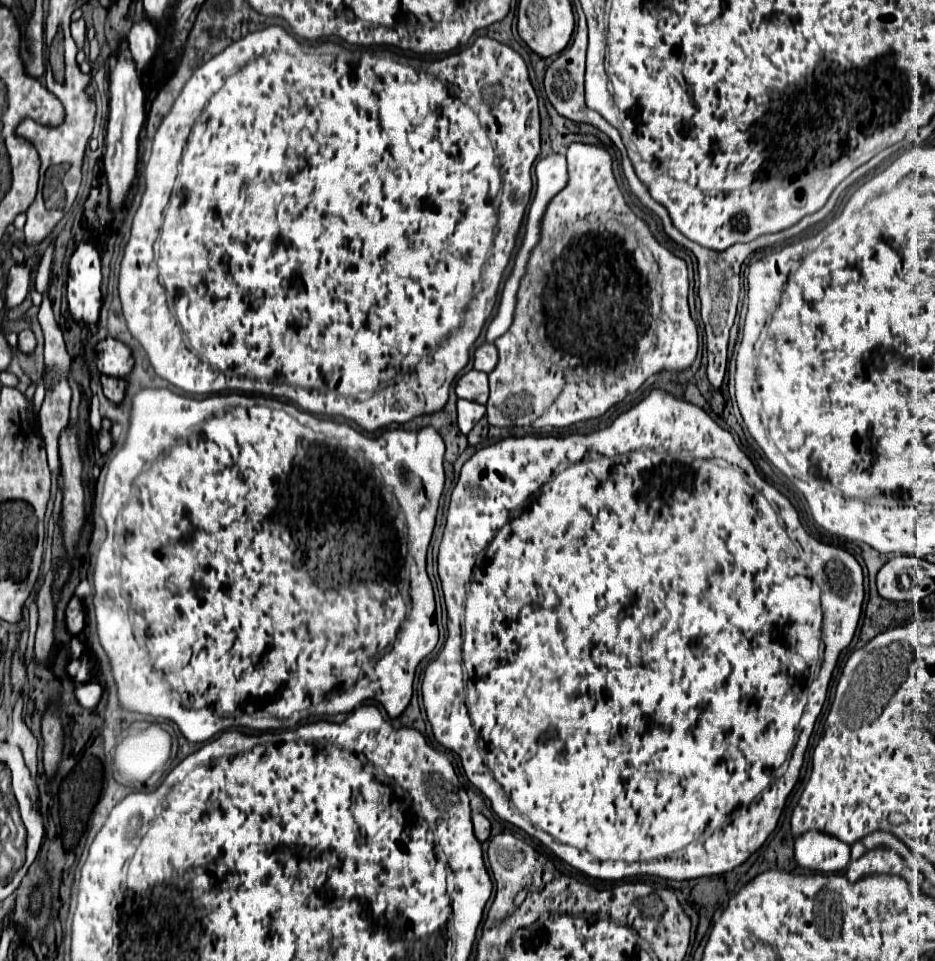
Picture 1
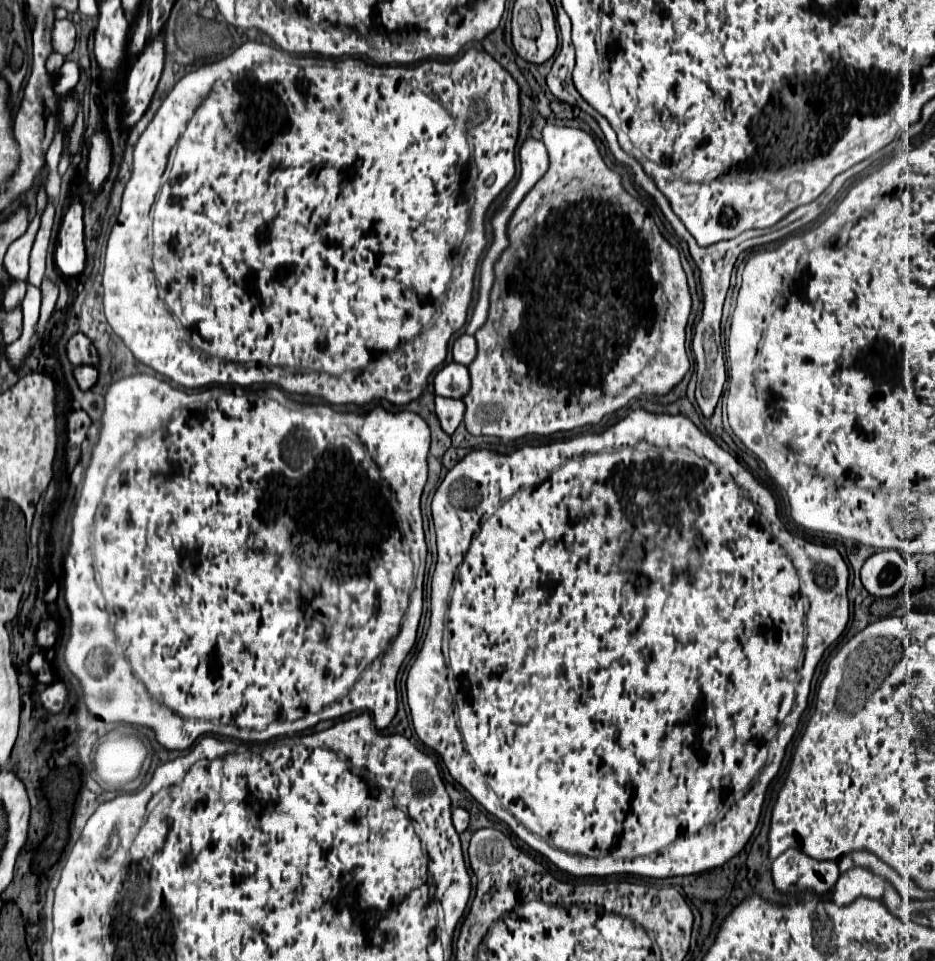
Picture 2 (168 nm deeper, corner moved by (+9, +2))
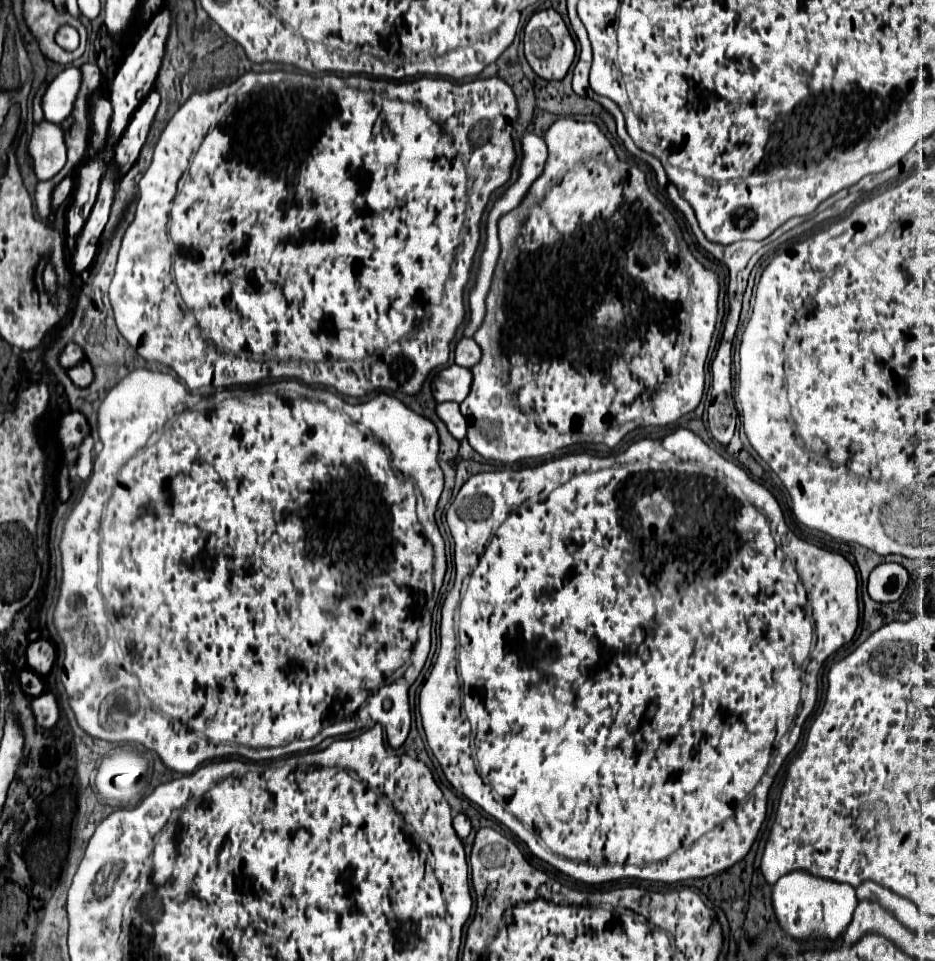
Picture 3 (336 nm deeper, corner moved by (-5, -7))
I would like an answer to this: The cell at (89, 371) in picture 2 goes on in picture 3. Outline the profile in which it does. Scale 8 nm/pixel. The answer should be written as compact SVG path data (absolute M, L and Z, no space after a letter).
M83 362L83 364L75 366L75 368L71 368L71 370L69 370L69 378L71 378L77 386L81 386L81 388L87 388L87 386L95 380L89 362Z

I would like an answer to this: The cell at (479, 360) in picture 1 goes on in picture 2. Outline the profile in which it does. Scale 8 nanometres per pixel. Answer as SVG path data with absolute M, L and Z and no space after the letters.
M461 335L461 337L453 343L453 361L455 361L455 363L469 365L475 355L477 355L475 337L471 337L471 335Z

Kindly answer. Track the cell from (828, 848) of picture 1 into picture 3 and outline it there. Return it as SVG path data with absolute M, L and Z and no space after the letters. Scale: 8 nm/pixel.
M793 870L779 878L773 886L773 906L779 924L793 938L821 936L821 938L839 938L847 924L851 922L853 910L857 906L855 888L843 882L831 882L829 878L819 878L815 874L807 874L805 870Z

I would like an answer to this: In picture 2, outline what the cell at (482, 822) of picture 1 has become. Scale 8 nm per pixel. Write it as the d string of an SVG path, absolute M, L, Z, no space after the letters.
M459 807L453 809L451 819L453 819L453 827L455 827L457 833L463 833L467 829L467 825L469 825L469 813L465 809L459 809Z

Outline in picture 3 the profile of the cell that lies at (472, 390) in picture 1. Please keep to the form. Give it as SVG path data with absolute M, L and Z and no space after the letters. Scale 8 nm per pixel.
M457 364L441 370L433 382L433 396L437 402L463 402L467 398L467 394L471 392L471 382L473 382L473 374L467 368L461 368Z

